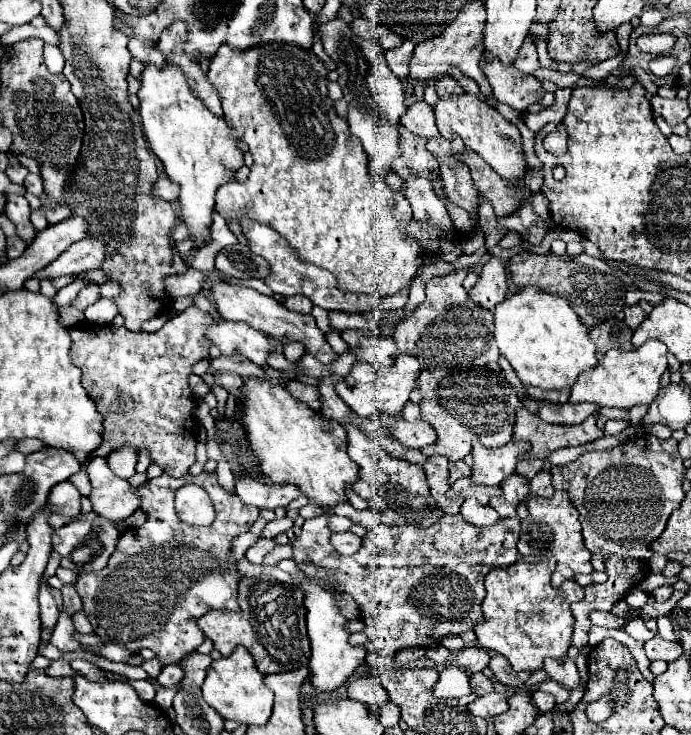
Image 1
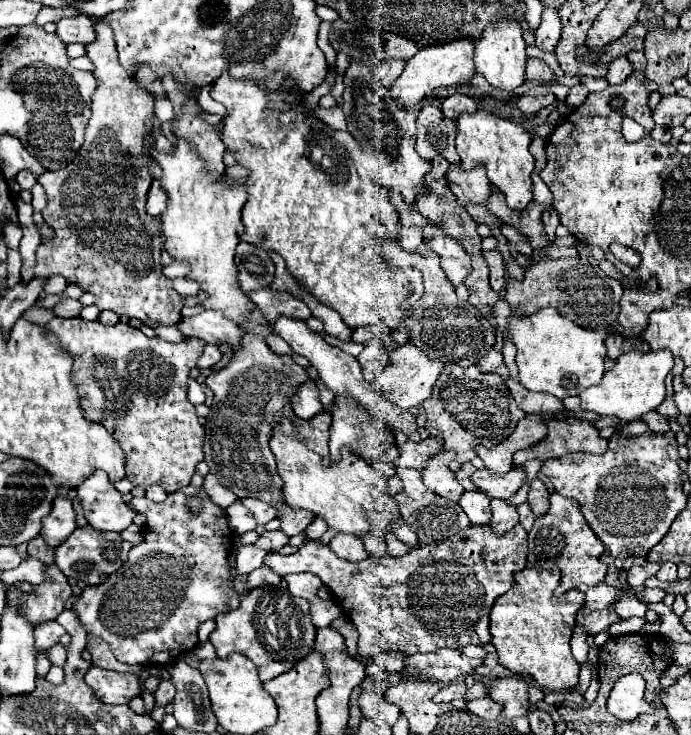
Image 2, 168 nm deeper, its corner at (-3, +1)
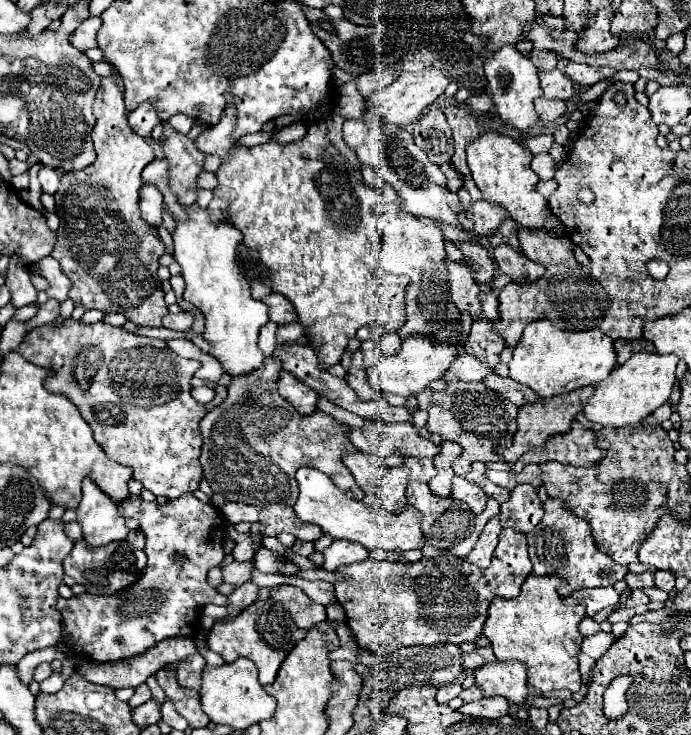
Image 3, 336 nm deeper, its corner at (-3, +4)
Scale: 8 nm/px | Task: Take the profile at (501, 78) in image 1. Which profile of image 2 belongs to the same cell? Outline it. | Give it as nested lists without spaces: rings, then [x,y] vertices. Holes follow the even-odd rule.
[[[524,95],[524,97],[520,97],[518,101],[516,101],[516,107],[522,111],[522,113],[526,113],[526,115],[534,115],[534,113],[538,113],[540,109],[544,109],[544,107],[548,107],[550,103],[554,103],[556,101],[556,97],[554,95],[544,95],[544,97],[530,97],[530,95]]]

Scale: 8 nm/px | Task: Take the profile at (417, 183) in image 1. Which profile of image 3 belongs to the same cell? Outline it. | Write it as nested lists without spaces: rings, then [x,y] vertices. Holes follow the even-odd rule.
[[[444,260],[444,266],[448,268],[448,284],[450,294],[460,312],[470,312],[472,318],[482,316],[482,304],[480,304],[480,288],[472,278],[472,272],[466,264]]]

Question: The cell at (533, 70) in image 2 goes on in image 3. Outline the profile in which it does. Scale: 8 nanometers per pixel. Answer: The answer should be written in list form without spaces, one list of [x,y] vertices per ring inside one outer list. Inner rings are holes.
[[[558,68],[550,72],[538,72],[538,78],[540,78],[540,88],[544,90],[546,98],[570,100],[574,96],[572,80],[566,74],[562,74]]]

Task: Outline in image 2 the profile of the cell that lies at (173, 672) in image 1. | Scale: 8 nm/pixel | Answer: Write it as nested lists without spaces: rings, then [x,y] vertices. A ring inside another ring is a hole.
[[[162,679],[162,683],[160,683],[160,687],[158,687],[158,691],[154,693],[154,699],[156,699],[156,705],[160,705],[160,707],[166,707],[172,699],[174,699],[174,687],[172,687],[172,681],[166,681],[166,679]]]

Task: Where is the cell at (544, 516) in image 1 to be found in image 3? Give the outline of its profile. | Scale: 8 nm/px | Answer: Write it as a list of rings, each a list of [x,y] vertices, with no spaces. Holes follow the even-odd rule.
[[[548,498],[544,502],[544,518],[540,524],[528,532],[528,554],[534,564],[532,574],[544,576],[544,574],[556,574],[562,576],[568,582],[570,590],[578,588],[598,588],[598,586],[612,586],[618,580],[624,578],[628,572],[626,566],[616,564],[608,554],[600,552],[596,548],[596,542],[590,534],[590,524],[582,518],[578,518],[572,510],[560,502],[560,498]]]

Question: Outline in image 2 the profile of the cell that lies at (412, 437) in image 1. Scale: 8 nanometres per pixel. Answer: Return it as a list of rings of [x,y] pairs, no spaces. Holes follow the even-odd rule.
[[[394,431],[394,437],[396,437],[396,447],[400,451],[398,459],[394,461],[394,467],[414,467],[422,471],[426,469],[426,461],[442,451],[440,439],[434,439],[434,437],[422,443],[410,441],[402,431]]]

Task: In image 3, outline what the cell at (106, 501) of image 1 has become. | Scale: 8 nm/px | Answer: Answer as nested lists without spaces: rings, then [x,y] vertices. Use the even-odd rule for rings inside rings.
[[[84,478],[82,482],[82,500],[76,512],[84,540],[90,546],[104,546],[112,540],[124,540],[128,536],[126,518],[120,516],[118,504],[104,494],[92,478]]]

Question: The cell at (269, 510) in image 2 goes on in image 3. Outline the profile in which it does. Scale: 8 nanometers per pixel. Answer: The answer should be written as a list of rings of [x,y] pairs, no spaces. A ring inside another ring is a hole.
[[[228,502],[222,508],[224,518],[230,524],[238,524],[238,522],[258,522],[258,512],[260,508],[254,508],[252,504],[236,504],[236,502]]]

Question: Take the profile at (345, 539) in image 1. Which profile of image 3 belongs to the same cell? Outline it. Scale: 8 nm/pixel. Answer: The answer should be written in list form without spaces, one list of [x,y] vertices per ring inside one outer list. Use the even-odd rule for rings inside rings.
[[[332,540],[332,544],[324,550],[324,568],[326,570],[336,570],[338,566],[346,566],[346,564],[354,564],[354,562],[362,562],[368,558],[368,550],[356,542],[348,542],[348,540]]]

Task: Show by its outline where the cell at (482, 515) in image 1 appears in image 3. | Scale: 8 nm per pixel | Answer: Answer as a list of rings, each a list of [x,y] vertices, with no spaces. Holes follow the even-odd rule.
[[[454,476],[452,480],[452,498],[466,502],[474,514],[480,514],[486,508],[486,500],[488,500],[488,496],[476,484],[468,482],[462,476]]]

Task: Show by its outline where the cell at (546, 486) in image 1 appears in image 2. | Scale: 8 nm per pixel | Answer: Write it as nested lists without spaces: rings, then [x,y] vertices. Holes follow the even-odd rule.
[[[534,479],[530,483],[530,491],[528,491],[528,505],[532,509],[532,513],[536,517],[544,515],[548,511],[548,491],[544,487],[544,483],[540,479]]]

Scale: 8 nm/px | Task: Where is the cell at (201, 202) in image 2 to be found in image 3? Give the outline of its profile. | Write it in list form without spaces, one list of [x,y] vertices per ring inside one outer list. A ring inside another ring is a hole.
[[[198,204],[182,208],[186,212],[186,220],[174,218],[176,226],[170,230],[170,236],[174,240],[172,256],[180,264],[182,278],[186,280],[184,300],[204,312],[204,338],[212,342],[214,358],[220,360],[222,368],[226,368],[230,376],[260,368],[264,354],[258,348],[258,332],[268,322],[268,306],[250,296],[250,284],[236,264],[236,248],[242,242],[242,232],[238,232],[238,228],[234,228],[226,218],[214,222],[208,208]]]

